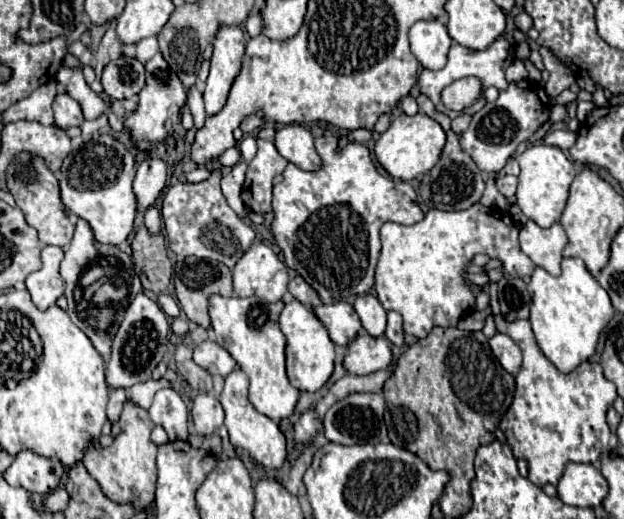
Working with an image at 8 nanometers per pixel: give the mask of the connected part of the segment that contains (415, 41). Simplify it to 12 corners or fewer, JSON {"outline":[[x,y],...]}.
{"outline":[[417,21],[411,51],[425,69],[443,69],[453,39],[441,21]]}

